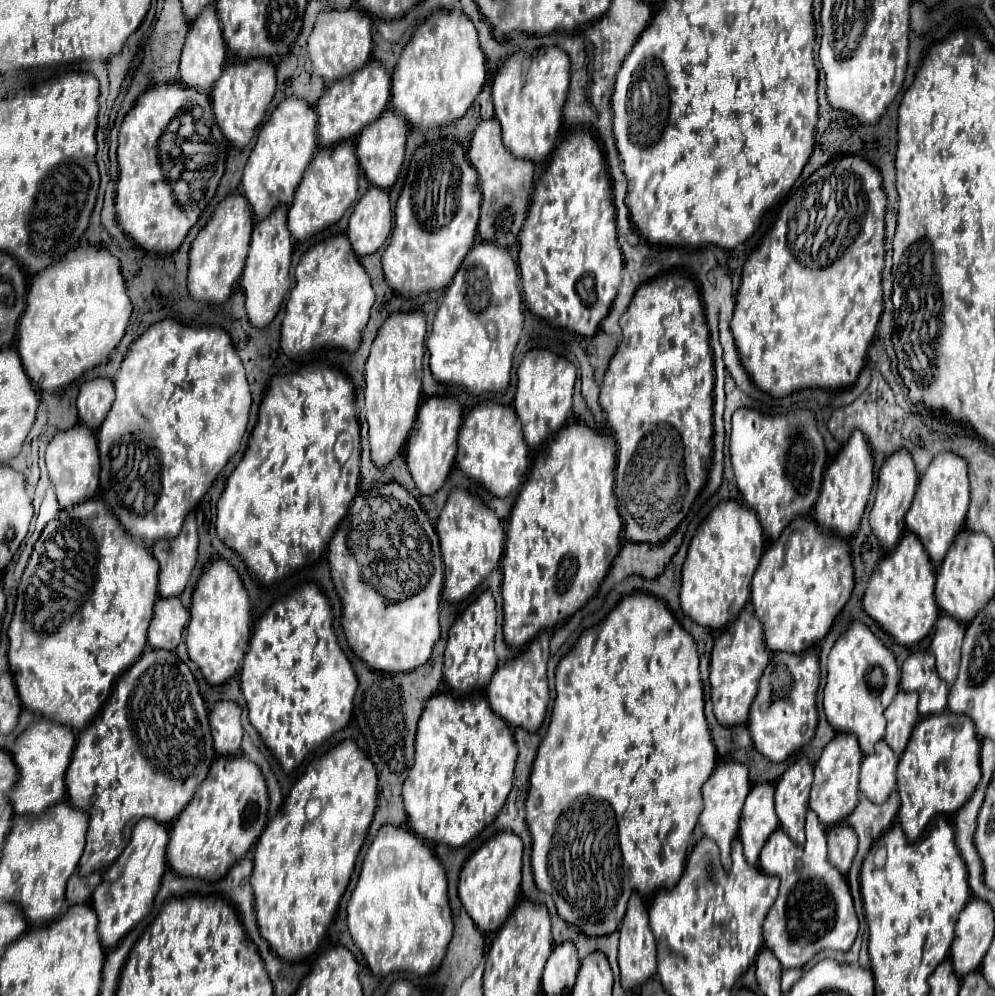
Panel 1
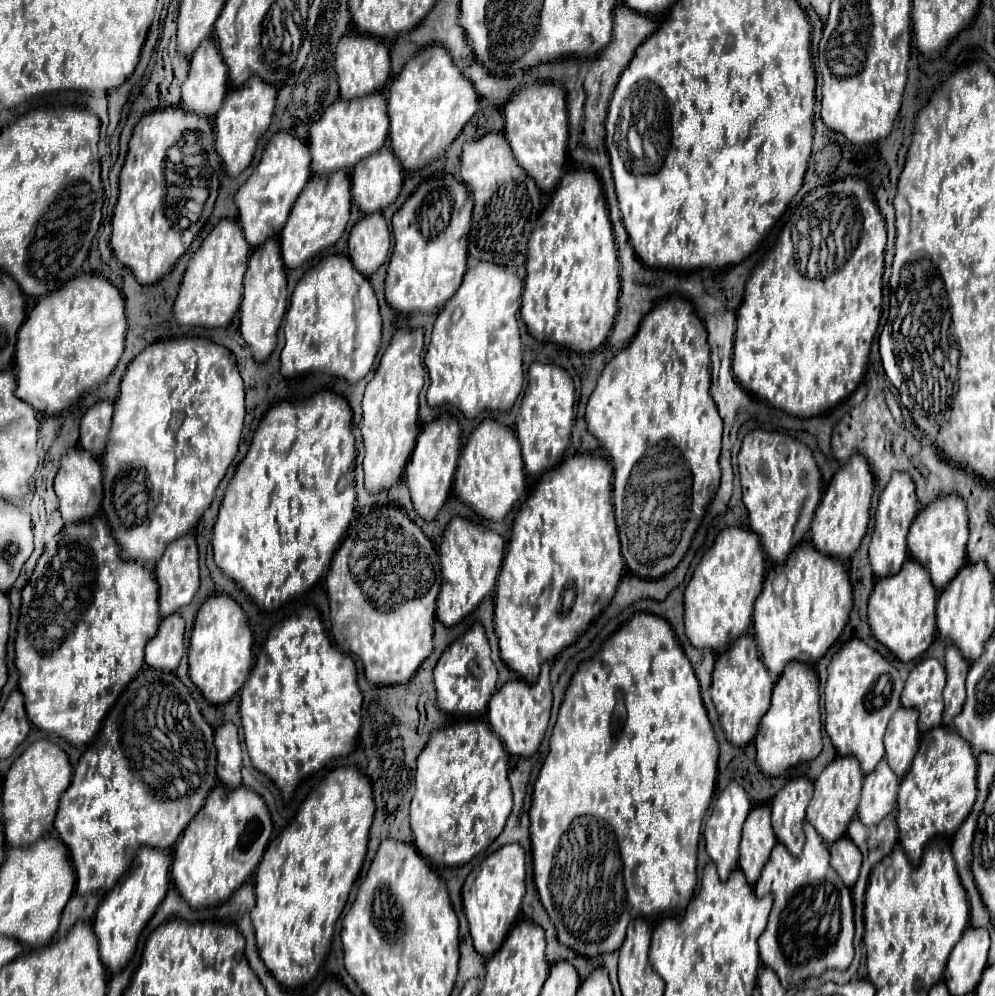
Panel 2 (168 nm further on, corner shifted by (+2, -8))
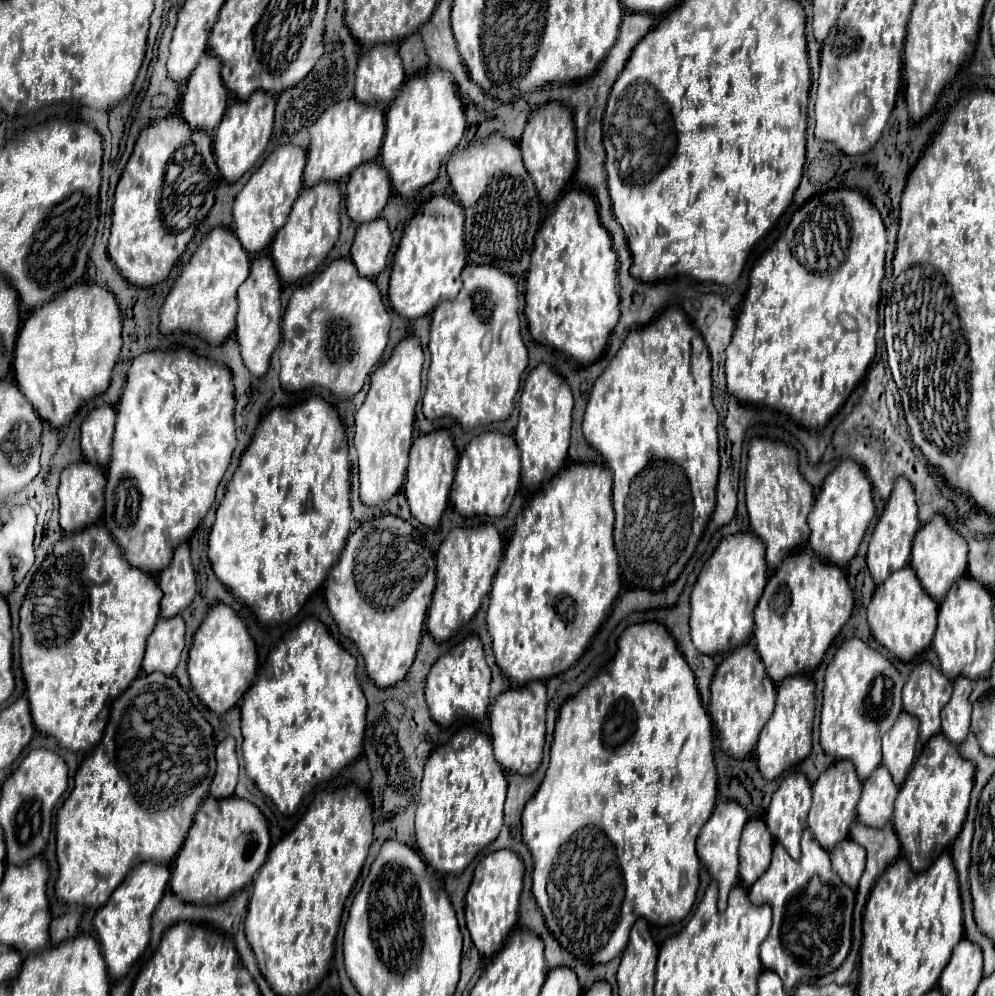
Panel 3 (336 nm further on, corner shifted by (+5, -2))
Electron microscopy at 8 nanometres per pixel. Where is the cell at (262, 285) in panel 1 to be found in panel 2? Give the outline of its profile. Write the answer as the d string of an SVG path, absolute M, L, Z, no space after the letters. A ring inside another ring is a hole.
M269 240L261 248L257 246L257 250L253 250L243 284L245 292L241 300L239 334L249 344L255 362L265 362L277 346L277 330L287 310L287 280L277 240Z

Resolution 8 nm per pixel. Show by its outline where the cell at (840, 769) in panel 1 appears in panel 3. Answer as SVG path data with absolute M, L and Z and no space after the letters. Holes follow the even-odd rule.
M836 760L830 768L826 768L812 786L812 808L808 814L808 828L812 836L816 836L818 844L828 852L848 838L848 828L856 818L856 804L862 792L862 780L854 772L854 764L850 760Z

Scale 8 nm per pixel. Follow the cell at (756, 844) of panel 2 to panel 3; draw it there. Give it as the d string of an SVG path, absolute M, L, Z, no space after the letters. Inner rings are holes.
M750 818L740 840L740 882L748 890L770 866L774 838L762 818Z

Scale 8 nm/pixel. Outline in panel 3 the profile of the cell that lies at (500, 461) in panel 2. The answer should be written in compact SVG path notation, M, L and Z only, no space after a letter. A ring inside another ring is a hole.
M482 432L480 436L472 438L458 460L456 478L450 492L454 510L462 516L504 516L520 488L518 472L520 460L514 438L500 432Z

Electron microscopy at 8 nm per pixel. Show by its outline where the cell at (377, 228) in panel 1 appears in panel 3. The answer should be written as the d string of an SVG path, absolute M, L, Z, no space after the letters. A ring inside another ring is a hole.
M384 218L374 220L374 224L362 224L354 234L352 262L362 276L374 278L386 268L390 246L392 234Z

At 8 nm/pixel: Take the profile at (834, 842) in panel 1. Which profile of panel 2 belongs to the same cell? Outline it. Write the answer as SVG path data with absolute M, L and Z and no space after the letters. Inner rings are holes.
M847 836L841 838L841 842L835 842L829 848L829 852L831 852L831 866L839 872L841 880L849 888L853 888L861 870L861 852Z

